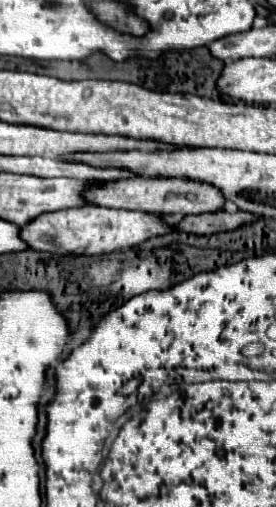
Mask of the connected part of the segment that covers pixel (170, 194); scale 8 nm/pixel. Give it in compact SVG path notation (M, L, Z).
M135 177L135 179L119 179L101 187L95 187L87 193L87 199L101 207L123 207L133 211L147 213L163 213L163 215L201 215L201 213L217 213L225 209L227 199L223 193L209 183L189 181L189 179L159 179L159 177Z

